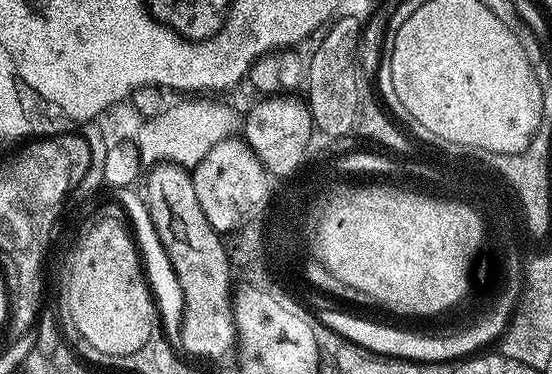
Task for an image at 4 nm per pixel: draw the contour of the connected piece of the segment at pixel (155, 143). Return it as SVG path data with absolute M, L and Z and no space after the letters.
M183 99L176 106L156 116L149 116L140 125L141 158L148 163L169 161L183 165L189 171L194 170L209 148L241 132L242 113L226 102L224 99Z

